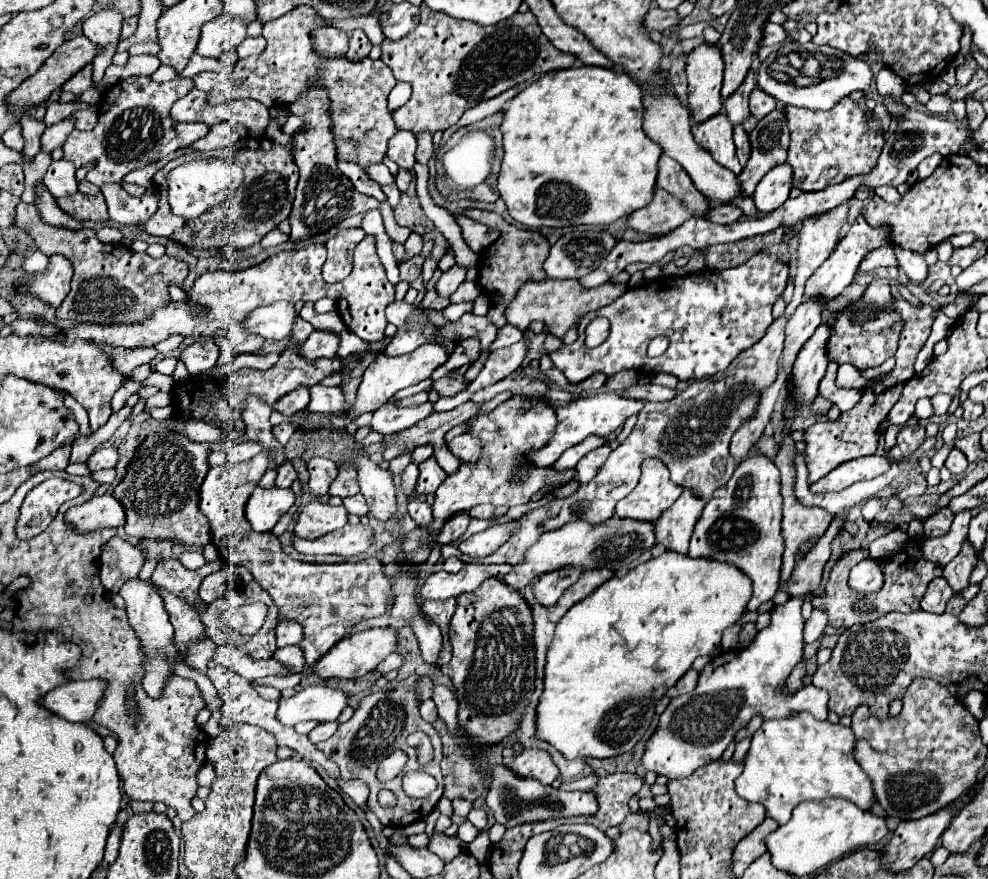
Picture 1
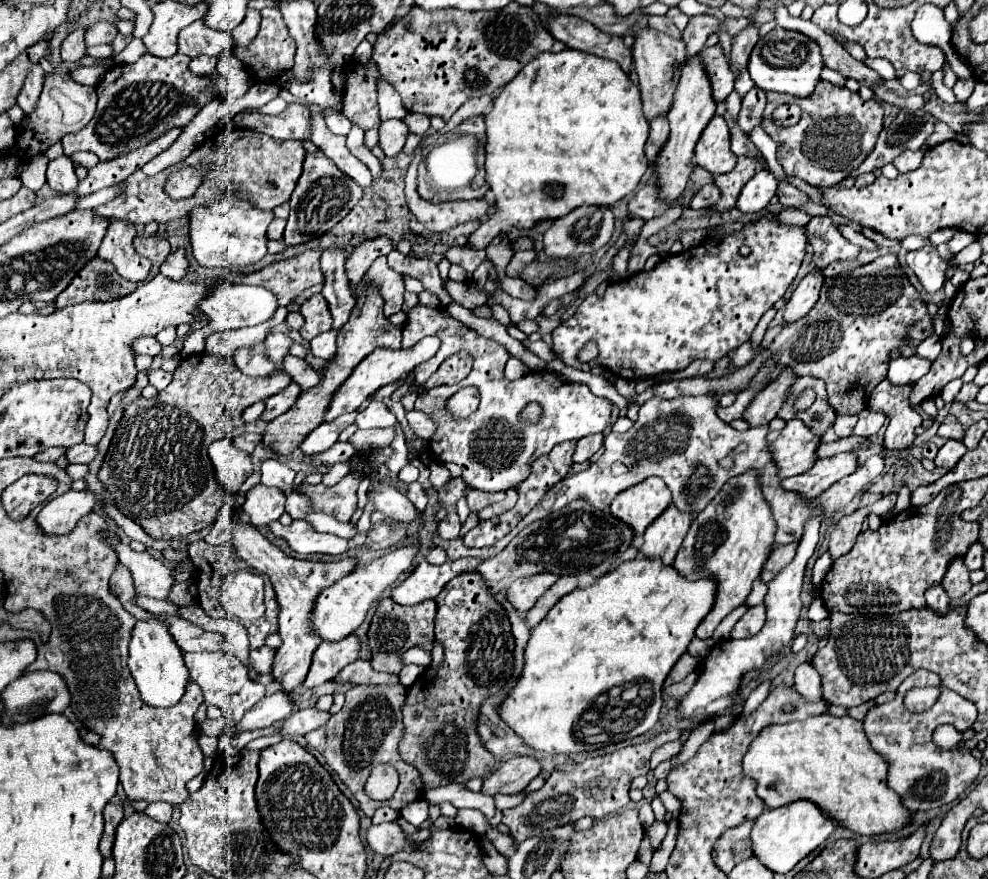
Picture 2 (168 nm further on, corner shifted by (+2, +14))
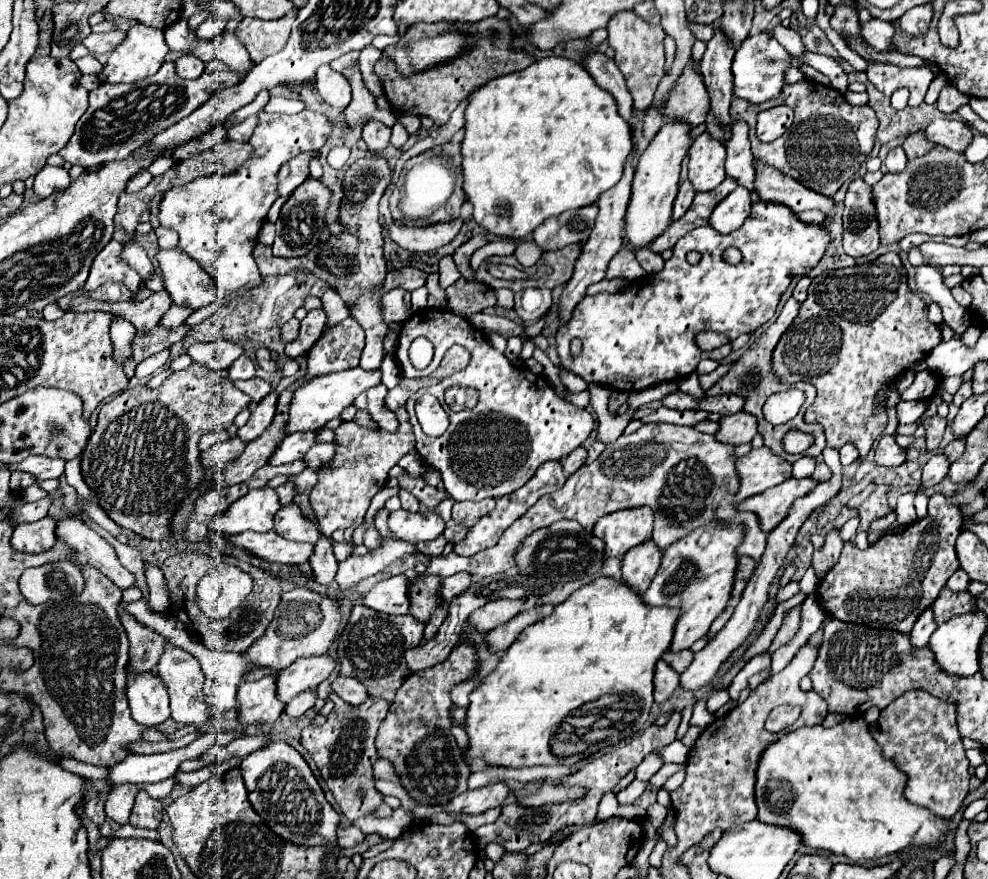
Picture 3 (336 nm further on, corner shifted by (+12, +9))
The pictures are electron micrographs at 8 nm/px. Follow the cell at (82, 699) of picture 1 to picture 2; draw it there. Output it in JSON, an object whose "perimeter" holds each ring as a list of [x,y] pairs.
{"perimeter":[[[28,672],[22,678],[14,680],[10,686],[6,686],[6,690],[2,692],[2,702],[6,706],[6,724],[14,724],[14,722],[28,722],[30,718],[38,718],[42,714],[50,714],[50,712],[64,712],[66,706],[72,704],[72,694],[66,686],[66,680],[56,674],[56,672]]]}

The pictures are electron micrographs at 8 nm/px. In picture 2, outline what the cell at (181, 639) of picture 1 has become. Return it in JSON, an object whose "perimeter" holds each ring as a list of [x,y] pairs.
{"perimeter":[[[122,542],[114,548],[118,552],[118,560],[130,568],[138,596],[168,598],[174,586],[174,574],[162,560],[154,558],[150,552],[134,552]]]}

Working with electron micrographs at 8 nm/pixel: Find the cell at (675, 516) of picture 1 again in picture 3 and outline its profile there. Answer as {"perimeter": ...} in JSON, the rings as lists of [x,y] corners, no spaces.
{"perimeter":[[[650,541],[634,547],[622,559],[622,581],[632,587],[634,593],[644,595],[660,567],[660,549]]]}

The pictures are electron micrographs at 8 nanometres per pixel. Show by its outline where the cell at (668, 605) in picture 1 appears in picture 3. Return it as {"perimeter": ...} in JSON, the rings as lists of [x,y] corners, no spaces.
{"perimeter":[[[600,577],[574,595],[570,595],[562,605],[554,607],[552,615],[526,627],[520,637],[506,649],[500,657],[498,667],[480,683],[478,689],[470,693],[470,705],[466,709],[464,729],[468,733],[468,749],[464,753],[466,763],[474,759],[484,759],[486,765],[498,767],[528,767],[528,765],[574,765],[608,743],[606,739],[596,739],[594,727],[596,719],[576,719],[570,717],[570,711],[600,699],[602,695],[614,693],[632,693],[642,701],[640,715],[632,721],[632,731],[646,727],[648,711],[652,705],[652,677],[654,665],[662,653],[670,647],[672,631],[678,619],[678,611],[670,607],[648,607],[642,603],[626,583],[614,581],[610,577]]]}

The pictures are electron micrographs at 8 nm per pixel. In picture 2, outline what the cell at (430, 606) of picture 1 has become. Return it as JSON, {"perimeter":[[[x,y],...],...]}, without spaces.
{"perimeter":[[[382,598],[376,614],[370,622],[368,638],[370,638],[370,648],[372,648],[372,668],[376,672],[390,672],[398,674],[402,670],[400,662],[400,652],[406,652],[412,646],[432,646],[434,642],[434,618],[436,618],[436,602],[434,600],[424,600],[416,606],[402,606],[394,602],[392,598]]]}

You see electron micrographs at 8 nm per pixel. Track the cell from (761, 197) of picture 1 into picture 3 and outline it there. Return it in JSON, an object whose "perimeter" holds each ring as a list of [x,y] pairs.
{"perimeter":[[[736,187],[726,199],[722,199],[710,215],[710,227],[720,235],[728,235],[736,231],[746,217],[750,215],[750,191],[744,187]]]}

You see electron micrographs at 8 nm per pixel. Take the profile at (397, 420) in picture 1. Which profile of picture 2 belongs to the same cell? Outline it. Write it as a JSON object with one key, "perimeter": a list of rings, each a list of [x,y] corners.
{"perimeter":[[[358,412],[354,414],[344,414],[344,416],[338,416],[336,420],[332,422],[322,422],[316,430],[312,430],[306,440],[300,444],[302,452],[304,454],[318,454],[318,452],[324,452],[328,450],[334,442],[338,442],[338,436],[344,428],[348,428],[350,424],[354,424]]]}

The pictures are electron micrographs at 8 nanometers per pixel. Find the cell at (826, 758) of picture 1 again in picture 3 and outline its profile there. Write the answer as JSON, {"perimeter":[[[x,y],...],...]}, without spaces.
{"perimeter":[[[846,719],[830,729],[822,725],[802,727],[780,737],[764,751],[756,777],[758,819],[768,825],[796,831],[802,843],[810,849],[846,855],[852,861],[880,859],[894,855],[908,845],[920,845],[928,849],[934,849],[936,845],[938,849],[938,843],[942,843],[948,833],[946,819],[934,817],[928,809],[906,801],[906,773],[896,769],[892,759],[884,757],[882,747],[870,735],[864,719]]]}

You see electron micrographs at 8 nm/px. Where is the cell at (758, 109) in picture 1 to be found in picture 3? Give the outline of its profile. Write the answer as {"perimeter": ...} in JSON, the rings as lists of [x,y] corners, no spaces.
{"perimeter":[[[734,123],[732,139],[726,145],[726,175],[732,177],[740,187],[754,189],[754,155],[748,143],[748,127],[746,123]]]}

